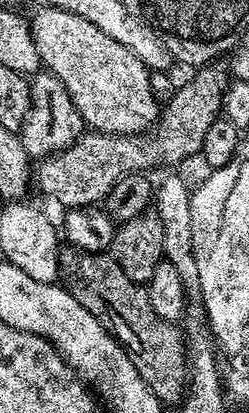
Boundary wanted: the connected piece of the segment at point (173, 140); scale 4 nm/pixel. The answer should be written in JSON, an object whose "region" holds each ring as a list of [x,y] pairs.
{"region":[[[213,62],[210,64],[206,64],[195,69],[196,72],[192,77],[189,78],[185,84],[181,83],[179,87],[177,87],[176,92],[172,96],[172,99],[167,101],[163,105],[162,111],[159,114],[159,119],[155,123],[154,127],[144,132],[141,135],[128,135],[128,136],[115,136],[114,134],[110,134],[109,132],[94,132],[91,130],[85,131],[84,134],[77,138],[75,142],[71,146],[66,149],[62,149],[60,152],[56,152],[50,156],[41,159],[39,163],[35,165],[34,168],[34,184],[37,188],[40,187],[42,191],[45,192],[48,196],[53,196],[54,199],[57,200],[58,203],[61,204],[61,209],[71,210],[74,208],[92,208],[93,206],[99,205],[101,202],[104,202],[107,196],[110,194],[112,187],[124,176],[126,175],[134,175],[136,173],[147,173],[150,169],[148,168],[160,168],[163,164],[176,164],[179,160],[184,160],[187,156],[196,156],[202,150],[202,141],[206,138],[207,131],[210,130],[210,126],[214,124],[214,122],[218,119],[221,119],[222,109],[224,106],[224,96],[228,93],[228,86],[230,83],[230,72],[227,67],[219,68],[219,63]]]}

